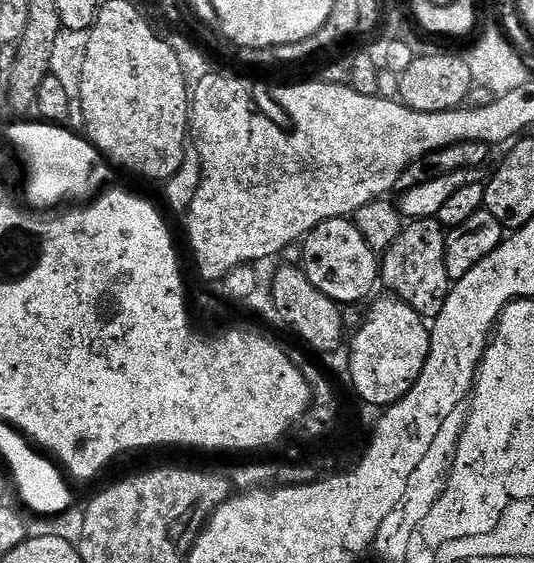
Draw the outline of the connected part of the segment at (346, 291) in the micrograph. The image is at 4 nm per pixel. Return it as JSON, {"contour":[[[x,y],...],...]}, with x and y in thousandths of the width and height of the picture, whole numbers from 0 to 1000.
{"contour":[[[657,385],[610,391],[577,414],[566,430],[566,478],[596,517],[635,540],[687,531],[693,524],[689,520],[708,508],[708,455],[697,446],[693,433],[678,426],[678,412],[670,412]]]}

